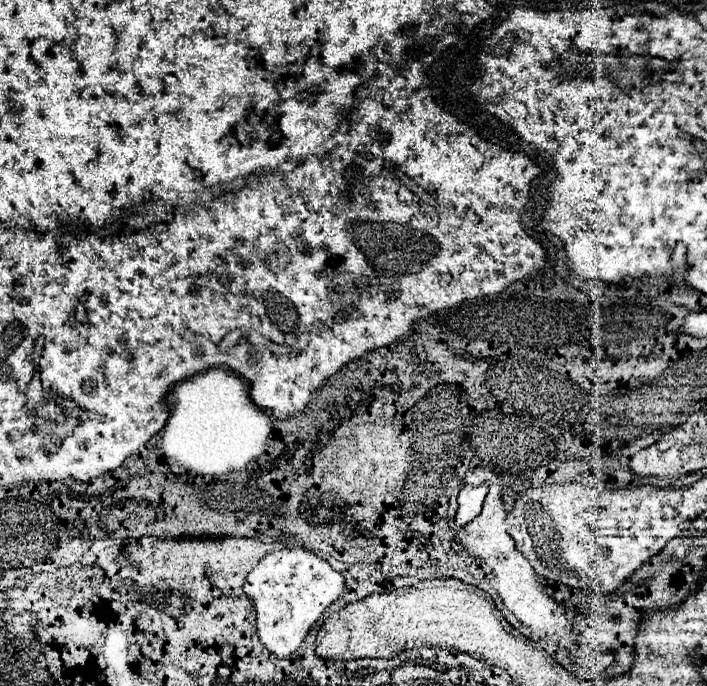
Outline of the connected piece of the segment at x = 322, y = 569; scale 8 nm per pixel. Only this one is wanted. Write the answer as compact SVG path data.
M302 548L266 554L244 582L244 592L256 608L260 642L274 654L292 654L298 650L312 624L342 596L344 588L344 578L326 560Z

